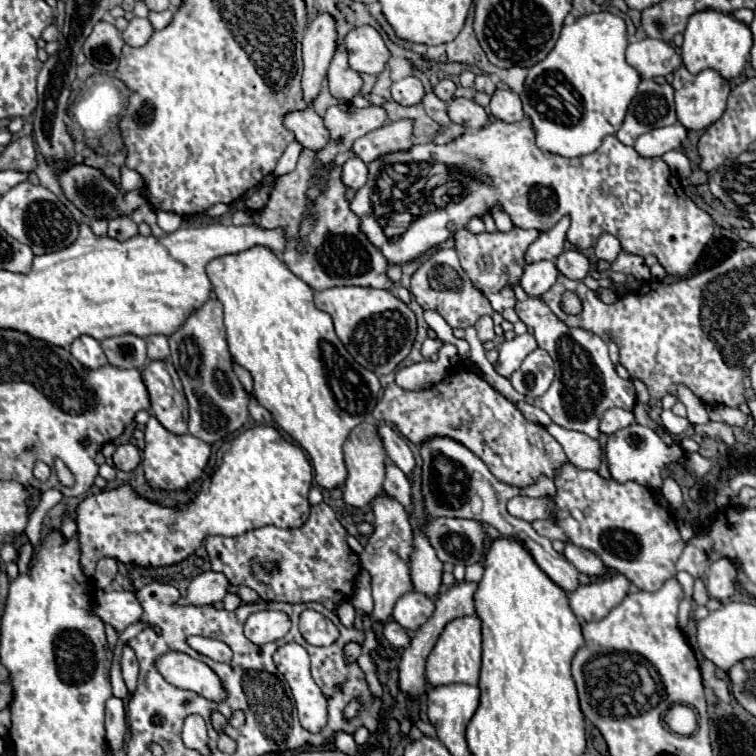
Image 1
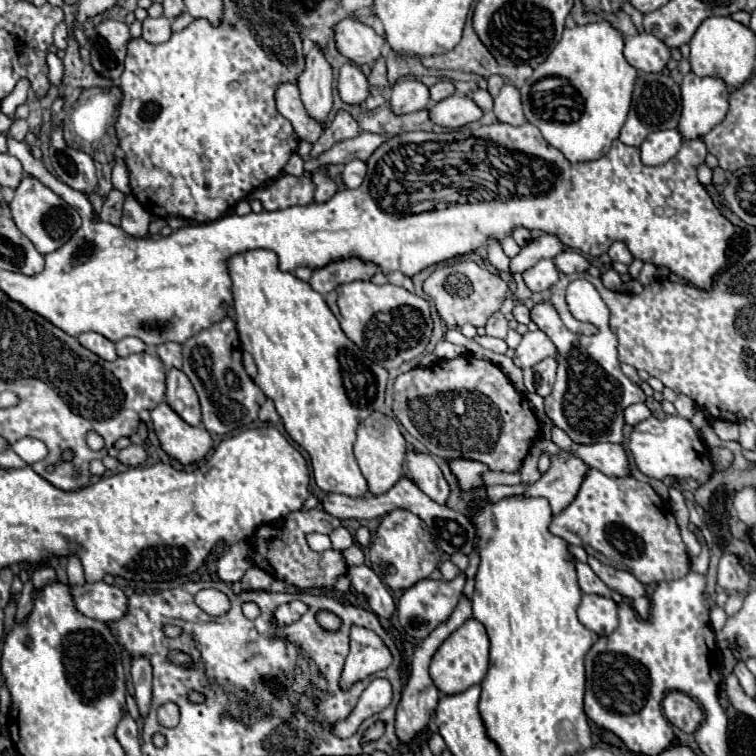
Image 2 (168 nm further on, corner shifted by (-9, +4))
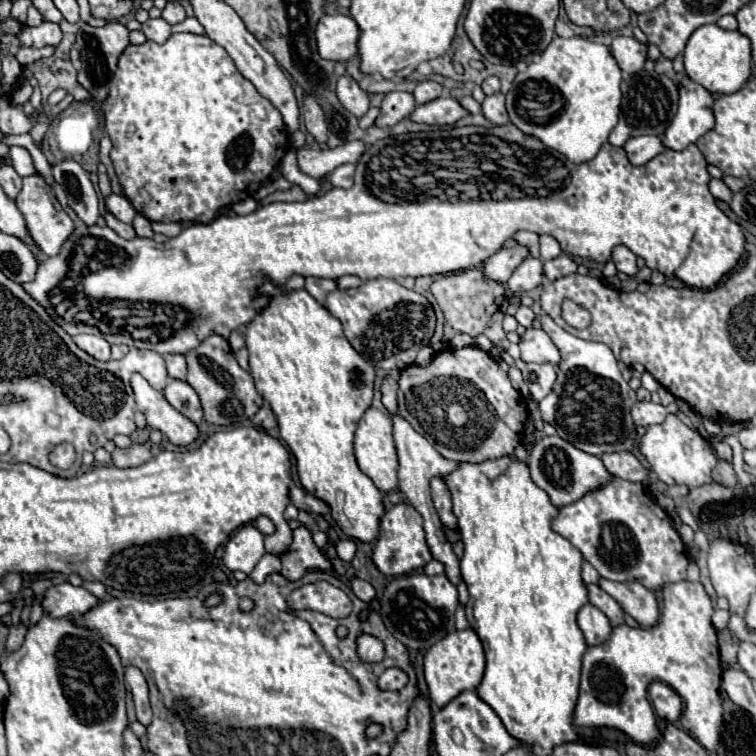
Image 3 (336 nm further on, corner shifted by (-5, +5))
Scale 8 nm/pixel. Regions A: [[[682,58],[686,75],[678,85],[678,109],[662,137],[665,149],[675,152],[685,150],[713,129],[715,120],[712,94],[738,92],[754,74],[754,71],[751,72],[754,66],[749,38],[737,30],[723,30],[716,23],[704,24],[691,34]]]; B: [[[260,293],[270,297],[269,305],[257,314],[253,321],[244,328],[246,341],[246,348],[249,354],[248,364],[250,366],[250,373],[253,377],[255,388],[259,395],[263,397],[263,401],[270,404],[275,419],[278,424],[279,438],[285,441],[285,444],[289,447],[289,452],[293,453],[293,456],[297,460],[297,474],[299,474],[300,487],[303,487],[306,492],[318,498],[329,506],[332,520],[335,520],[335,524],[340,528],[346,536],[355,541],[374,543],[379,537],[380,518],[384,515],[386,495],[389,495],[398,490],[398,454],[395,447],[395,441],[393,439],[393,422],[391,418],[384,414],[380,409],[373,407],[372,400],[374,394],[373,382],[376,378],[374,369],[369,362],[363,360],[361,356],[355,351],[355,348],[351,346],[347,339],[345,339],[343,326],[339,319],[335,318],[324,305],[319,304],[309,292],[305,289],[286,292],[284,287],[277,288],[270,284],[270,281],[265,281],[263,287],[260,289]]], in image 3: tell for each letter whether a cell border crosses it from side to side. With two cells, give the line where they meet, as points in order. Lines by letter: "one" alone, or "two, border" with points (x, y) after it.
A: two, border (685, 75), (700, 83), (711, 95)
B: two, border (371, 406), (362, 414), (357, 422), (353, 436), (353, 452), (358, 467), (385, 495)

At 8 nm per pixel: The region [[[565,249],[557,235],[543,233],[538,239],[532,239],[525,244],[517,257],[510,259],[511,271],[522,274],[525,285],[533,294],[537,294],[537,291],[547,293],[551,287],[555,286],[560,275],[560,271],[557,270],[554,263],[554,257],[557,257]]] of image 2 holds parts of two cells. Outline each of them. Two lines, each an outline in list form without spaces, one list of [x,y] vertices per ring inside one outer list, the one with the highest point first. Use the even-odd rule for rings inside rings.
[[[543,233],[538,239],[532,239],[525,244],[517,257],[510,259],[511,271],[522,274],[539,260],[554,259],[565,249],[557,235]]]
[[[541,259],[536,265],[523,271],[522,276],[527,288],[537,294],[537,291],[547,293],[559,280],[560,271],[554,263],[554,259]]]

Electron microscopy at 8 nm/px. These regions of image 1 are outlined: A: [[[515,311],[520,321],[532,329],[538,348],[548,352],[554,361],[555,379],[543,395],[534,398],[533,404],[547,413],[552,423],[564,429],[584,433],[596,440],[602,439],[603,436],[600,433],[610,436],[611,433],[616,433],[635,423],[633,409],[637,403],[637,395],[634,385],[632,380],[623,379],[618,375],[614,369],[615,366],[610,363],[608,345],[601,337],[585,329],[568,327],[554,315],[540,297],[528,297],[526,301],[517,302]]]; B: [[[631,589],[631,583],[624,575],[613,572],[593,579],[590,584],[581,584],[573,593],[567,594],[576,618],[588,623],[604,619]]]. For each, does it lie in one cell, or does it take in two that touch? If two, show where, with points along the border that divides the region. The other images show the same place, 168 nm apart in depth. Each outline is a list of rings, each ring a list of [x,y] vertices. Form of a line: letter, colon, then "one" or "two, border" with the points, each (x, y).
A: two, border (632, 412), (619, 407), (610, 408), (599, 420), (598, 427), (601, 432)
B: one

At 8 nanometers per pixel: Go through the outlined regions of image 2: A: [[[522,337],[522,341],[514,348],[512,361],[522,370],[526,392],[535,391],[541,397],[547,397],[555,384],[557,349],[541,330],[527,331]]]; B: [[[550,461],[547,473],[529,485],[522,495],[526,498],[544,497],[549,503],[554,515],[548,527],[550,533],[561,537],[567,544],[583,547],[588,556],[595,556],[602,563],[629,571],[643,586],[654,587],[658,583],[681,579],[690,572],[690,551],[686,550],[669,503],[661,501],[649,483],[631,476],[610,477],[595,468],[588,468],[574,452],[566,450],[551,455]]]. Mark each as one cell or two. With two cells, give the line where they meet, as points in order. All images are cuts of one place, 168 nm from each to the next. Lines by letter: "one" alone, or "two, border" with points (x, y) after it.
A: two, border (556, 358), (554, 356), (547, 356), (522, 370)
B: two, border (587, 467), (576, 495), (554, 516)

